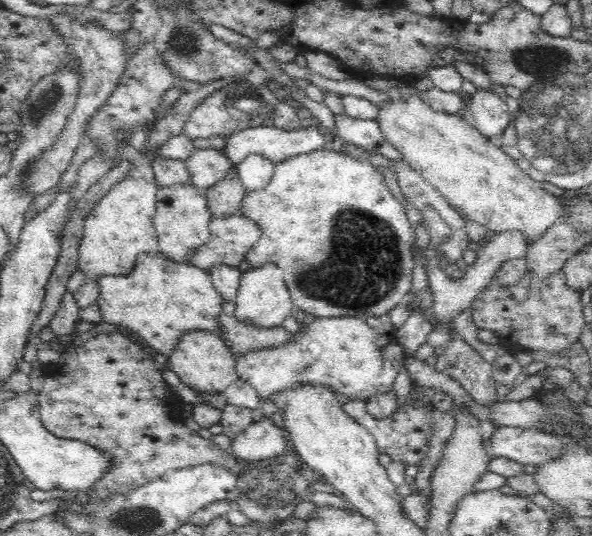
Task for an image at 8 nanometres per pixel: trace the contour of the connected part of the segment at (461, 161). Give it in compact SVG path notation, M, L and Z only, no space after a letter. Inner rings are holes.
M412 95L405 100L385 102L375 120L379 122L383 138L399 150L407 164L439 190L453 208L461 209L461 216L466 215L468 219L477 221L488 231L521 231L531 244L543 237L543 233L565 214L563 199L547 192L539 182L523 172L502 146L495 146L471 124L466 113L441 113L429 108L421 97Z

